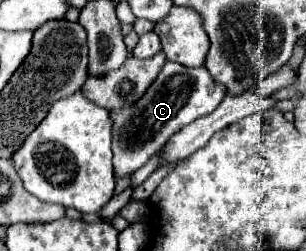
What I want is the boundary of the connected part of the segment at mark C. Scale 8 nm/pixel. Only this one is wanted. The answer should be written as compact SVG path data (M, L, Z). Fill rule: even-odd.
M167 62L157 76L157 80L149 86L149 90L123 110L111 110L113 122L113 166L115 178L129 176L137 172L141 166L149 162L149 158L163 148L167 138L191 124L195 118L211 114L225 96L225 88L213 82L211 74L205 66L187 68L175 62Z

